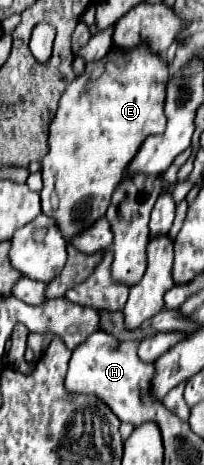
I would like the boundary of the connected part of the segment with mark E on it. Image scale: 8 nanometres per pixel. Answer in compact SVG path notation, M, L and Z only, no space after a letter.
M136 47L126 53L110 53L98 63L88 63L86 71L64 91L48 131L40 199L42 213L56 221L68 243L86 227L92 227L90 223L104 217L114 189L124 179L144 139L164 131L166 83L166 61L148 51L148 47Z

